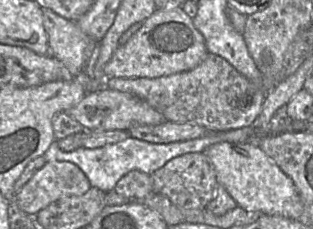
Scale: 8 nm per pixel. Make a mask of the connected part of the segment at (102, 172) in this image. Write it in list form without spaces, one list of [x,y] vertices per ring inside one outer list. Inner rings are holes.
[[[243,127],[222,132],[210,132],[209,134],[192,140],[179,141],[165,144],[150,143],[129,136],[117,143],[107,144],[99,148],[79,147],[73,151],[63,151],[55,140],[44,153],[47,161],[69,161],[77,165],[87,176],[91,186],[104,192],[113,190],[121,177],[132,170],[139,170],[151,175],[154,171],[164,166],[169,160],[187,153],[202,153],[212,144],[220,142],[240,143],[256,141],[257,130],[251,127]]]

